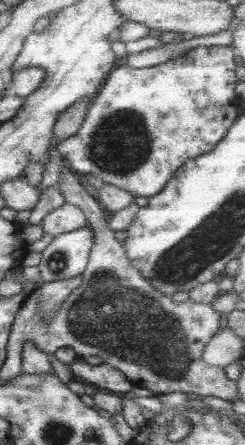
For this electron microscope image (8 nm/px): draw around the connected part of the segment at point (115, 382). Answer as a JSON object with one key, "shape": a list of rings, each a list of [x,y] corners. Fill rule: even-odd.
{"shape":[[[80,359],[71,361],[67,367],[72,371],[75,379],[95,385],[101,391],[123,396],[131,395],[131,390],[134,388],[129,378],[119,369],[114,369],[112,365],[102,363],[96,366]]]}

